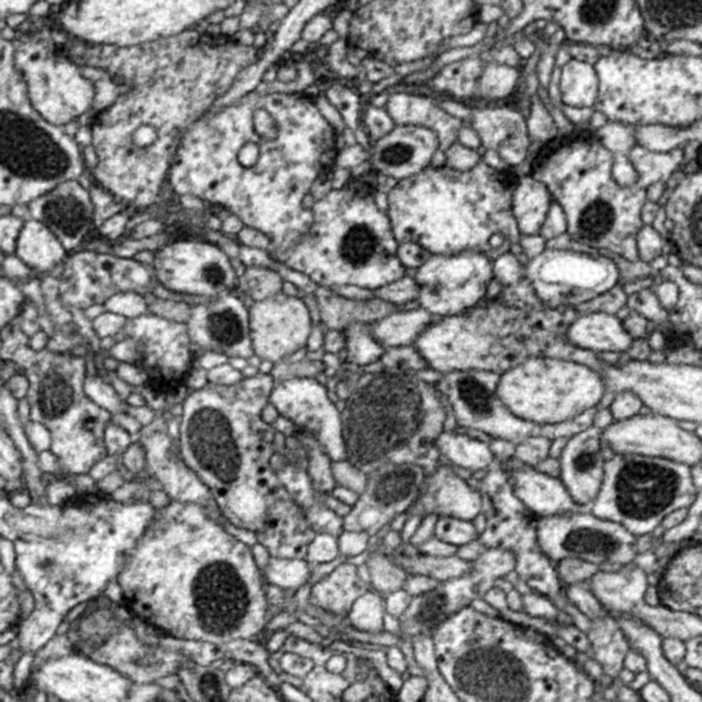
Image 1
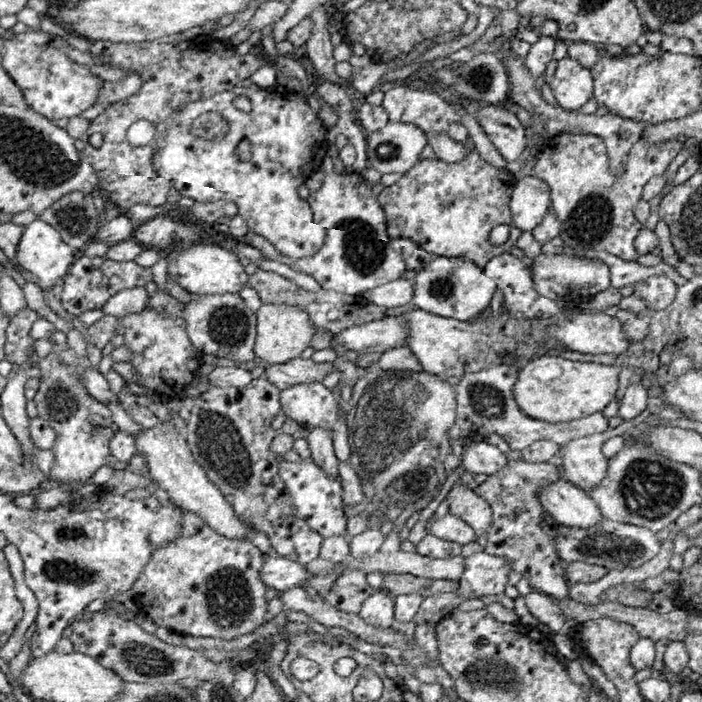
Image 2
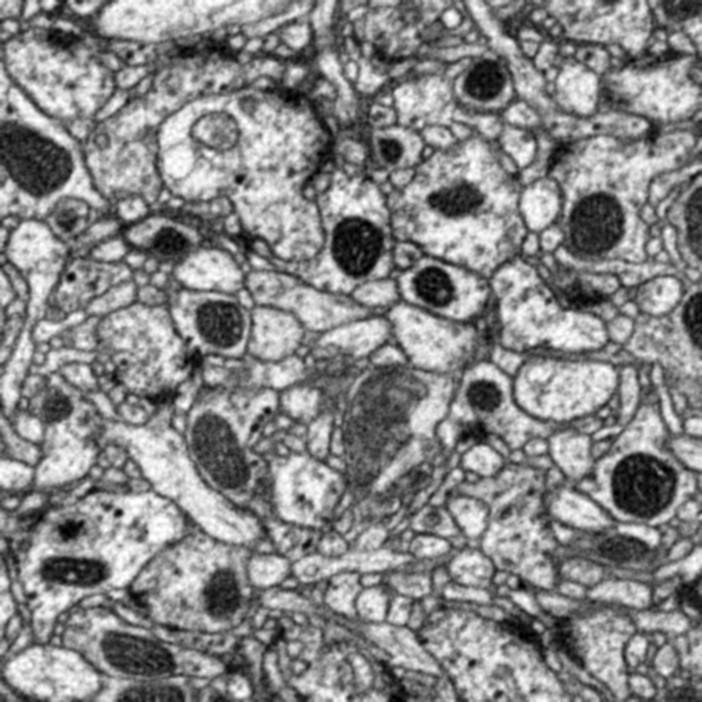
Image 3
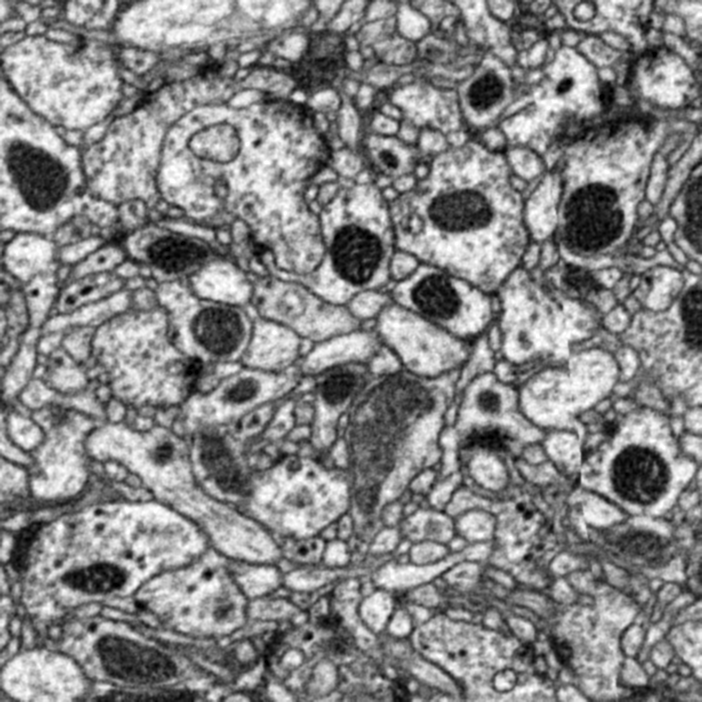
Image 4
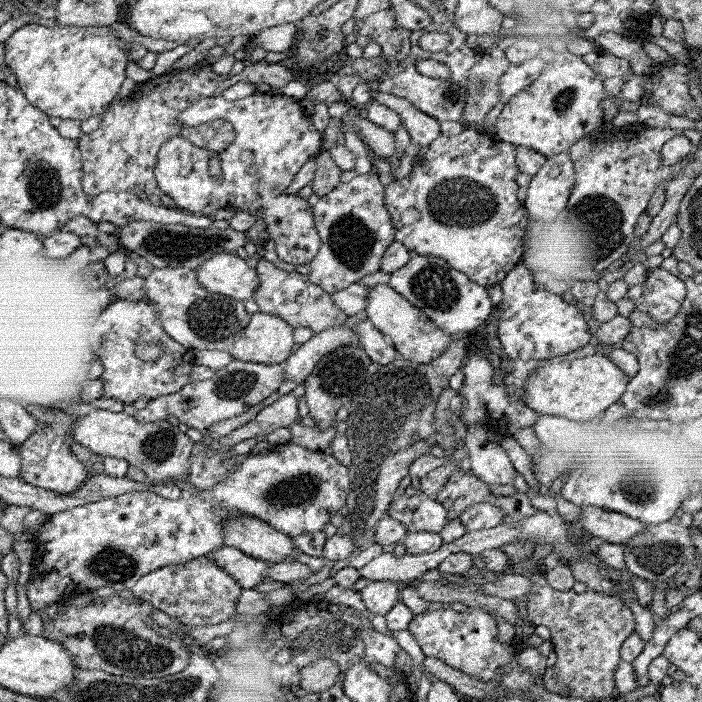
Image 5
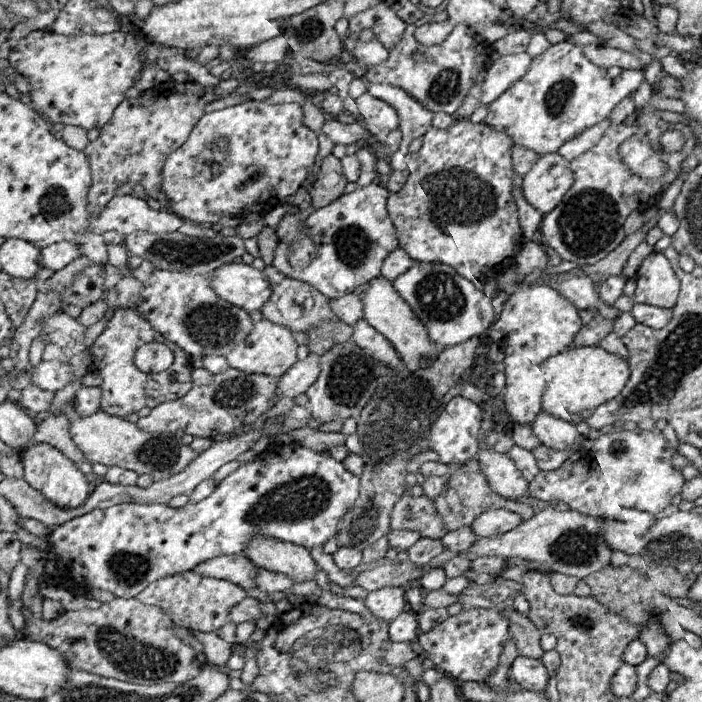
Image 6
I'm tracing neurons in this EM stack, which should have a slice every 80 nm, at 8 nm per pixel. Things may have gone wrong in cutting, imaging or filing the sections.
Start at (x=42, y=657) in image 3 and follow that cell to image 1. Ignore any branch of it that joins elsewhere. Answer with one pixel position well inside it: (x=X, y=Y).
(x=77, y=679)

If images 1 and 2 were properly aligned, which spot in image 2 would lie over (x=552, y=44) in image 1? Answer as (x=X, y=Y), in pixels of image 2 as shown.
(x=546, y=42)

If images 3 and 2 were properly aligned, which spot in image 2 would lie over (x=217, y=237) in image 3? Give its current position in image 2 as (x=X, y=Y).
(x=223, y=239)

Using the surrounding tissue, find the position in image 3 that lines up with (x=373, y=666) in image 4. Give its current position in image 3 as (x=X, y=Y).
(x=371, y=657)

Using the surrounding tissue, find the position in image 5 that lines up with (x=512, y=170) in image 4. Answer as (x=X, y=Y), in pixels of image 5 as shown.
(x=510, y=161)

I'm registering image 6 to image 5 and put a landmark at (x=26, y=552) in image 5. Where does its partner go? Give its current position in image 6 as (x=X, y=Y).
(x=31, y=559)

